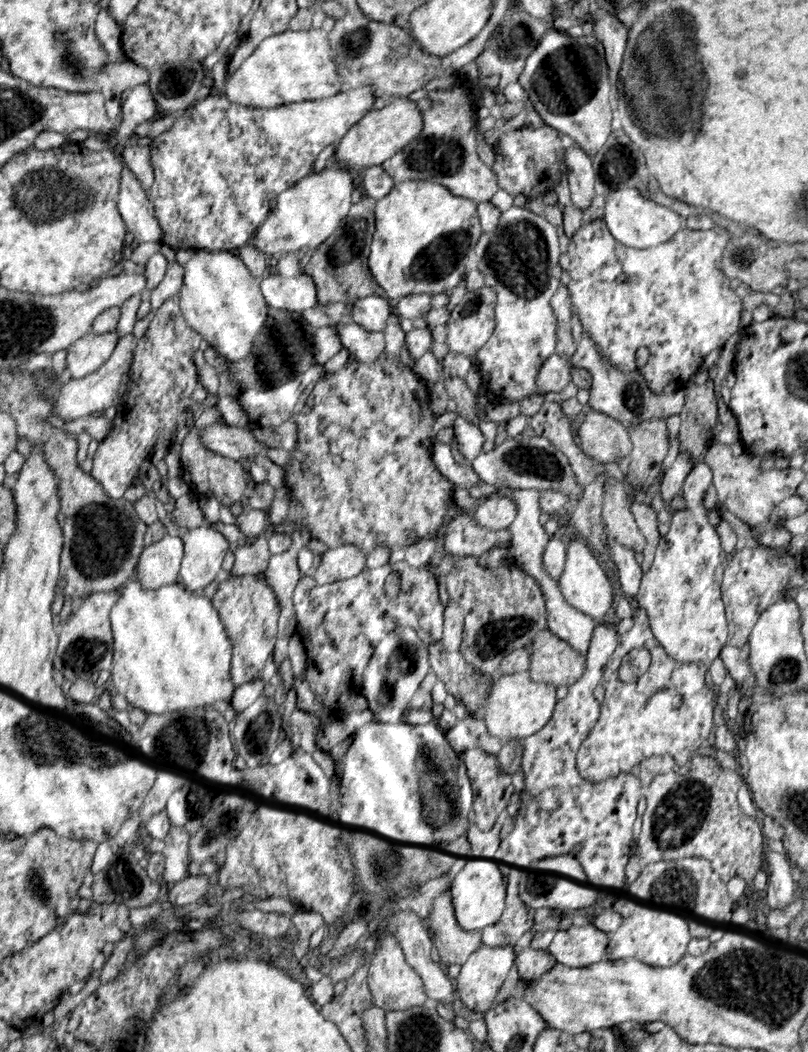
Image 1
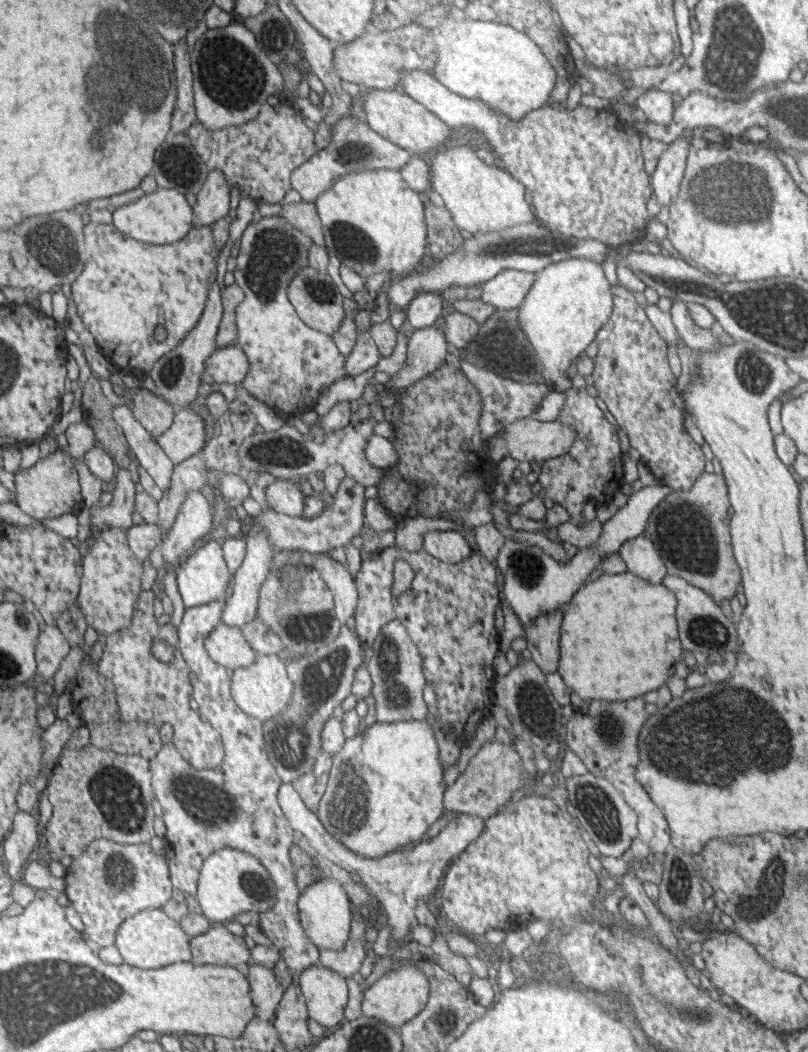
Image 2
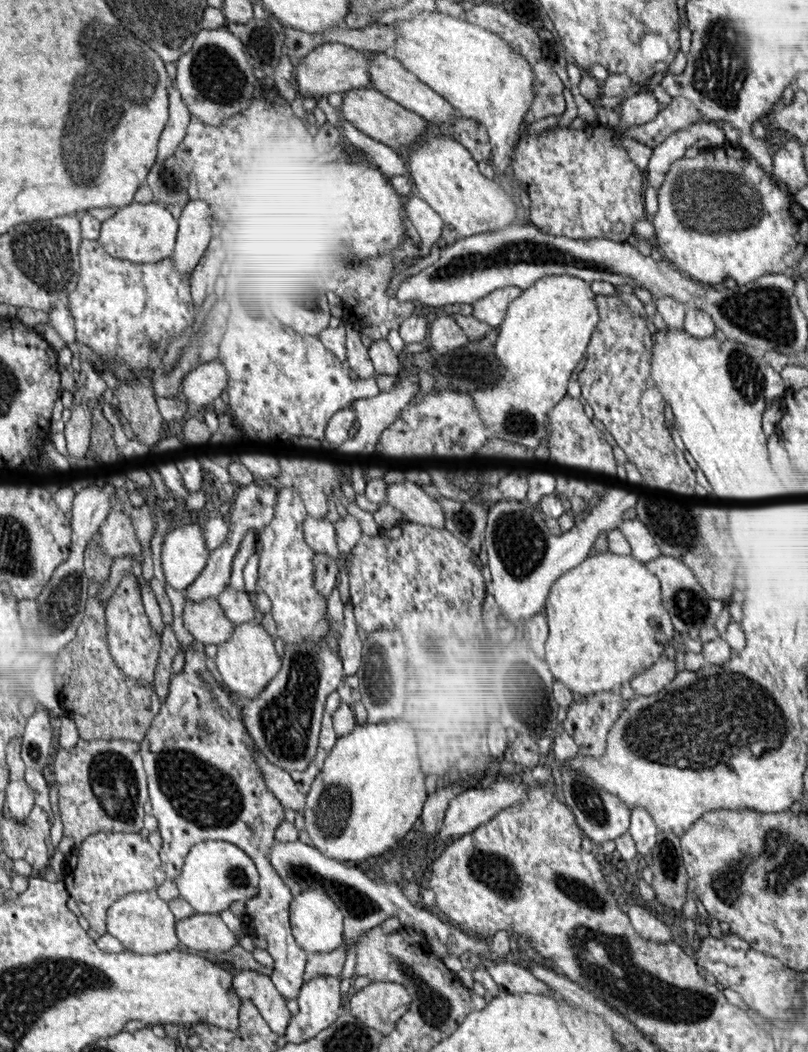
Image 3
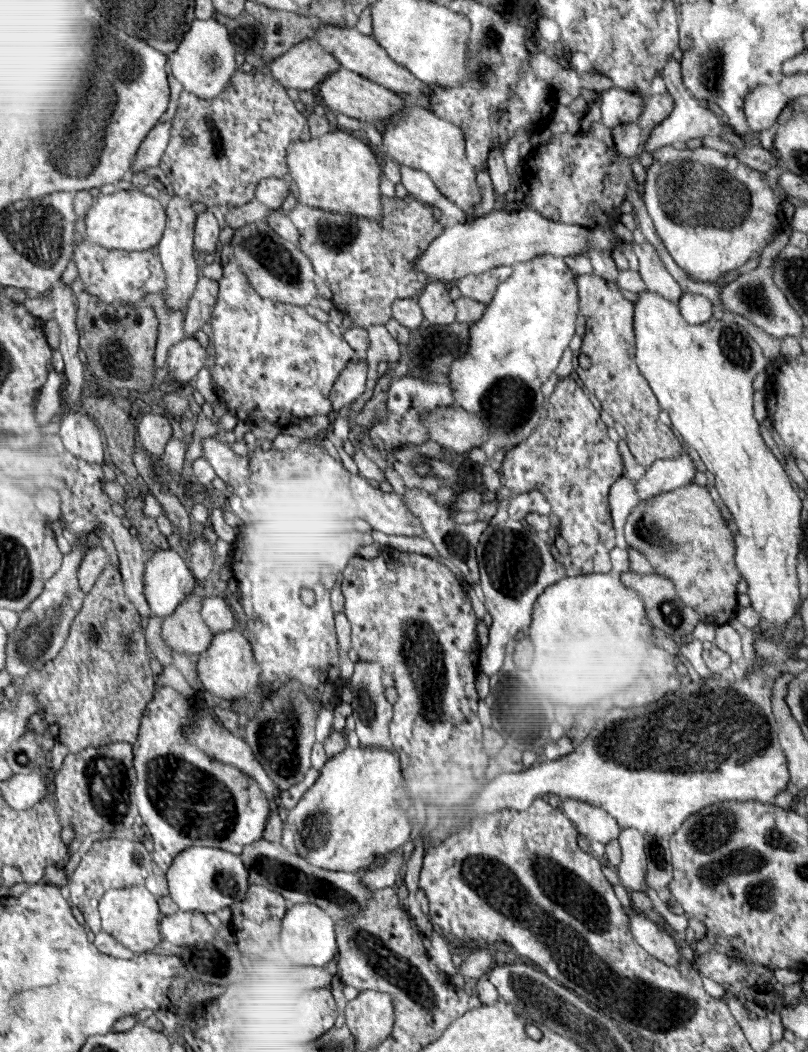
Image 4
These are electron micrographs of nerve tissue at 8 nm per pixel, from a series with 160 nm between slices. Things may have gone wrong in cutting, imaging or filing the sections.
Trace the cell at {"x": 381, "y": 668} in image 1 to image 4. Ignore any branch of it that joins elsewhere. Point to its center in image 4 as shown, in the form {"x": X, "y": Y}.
{"x": 373, "y": 715}

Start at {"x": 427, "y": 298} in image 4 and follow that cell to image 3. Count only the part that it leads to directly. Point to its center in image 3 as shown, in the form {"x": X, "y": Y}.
{"x": 447, "y": 335}

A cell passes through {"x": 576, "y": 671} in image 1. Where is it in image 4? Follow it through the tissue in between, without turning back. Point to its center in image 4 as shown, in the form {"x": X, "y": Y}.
{"x": 186, "y": 631}

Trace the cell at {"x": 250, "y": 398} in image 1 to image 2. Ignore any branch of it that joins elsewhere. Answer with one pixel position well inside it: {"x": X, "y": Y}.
{"x": 505, "y": 401}

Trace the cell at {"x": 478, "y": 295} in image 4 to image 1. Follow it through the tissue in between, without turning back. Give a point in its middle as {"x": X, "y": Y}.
{"x": 298, "y": 293}

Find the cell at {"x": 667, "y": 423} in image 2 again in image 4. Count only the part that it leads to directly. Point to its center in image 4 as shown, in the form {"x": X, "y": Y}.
{"x": 609, "y": 341}

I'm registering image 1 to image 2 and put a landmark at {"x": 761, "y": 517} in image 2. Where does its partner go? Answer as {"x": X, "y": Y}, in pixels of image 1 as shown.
{"x": 44, "y": 524}

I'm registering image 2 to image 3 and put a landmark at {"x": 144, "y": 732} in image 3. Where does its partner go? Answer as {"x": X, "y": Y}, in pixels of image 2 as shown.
{"x": 144, "y": 743}

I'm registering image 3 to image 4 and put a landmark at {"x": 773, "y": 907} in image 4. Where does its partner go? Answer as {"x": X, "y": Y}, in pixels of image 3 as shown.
{"x": 773, "y": 898}

